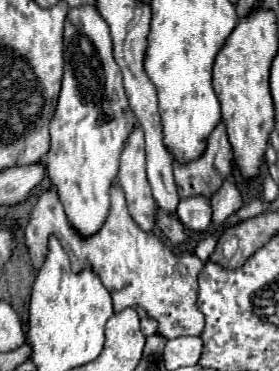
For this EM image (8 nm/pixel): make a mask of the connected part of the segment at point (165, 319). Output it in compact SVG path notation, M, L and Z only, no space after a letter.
M114 183L110 189L110 213L102 229L86 239L70 225L56 189L50 187L40 191L24 229L28 255L36 271L42 267L46 257L48 233L54 233L60 239L74 271L88 267L100 277L102 285L112 295L116 313L132 307L138 311L140 319L154 317L158 321L158 333L166 339L180 335L202 335L204 315L194 305L194 293L198 291L196 279L204 263L194 253L174 255L154 233L144 233L130 217L124 193L118 183Z

